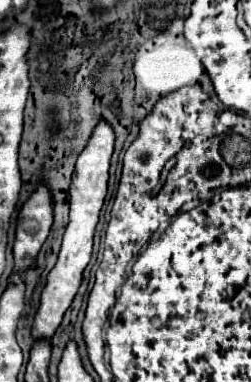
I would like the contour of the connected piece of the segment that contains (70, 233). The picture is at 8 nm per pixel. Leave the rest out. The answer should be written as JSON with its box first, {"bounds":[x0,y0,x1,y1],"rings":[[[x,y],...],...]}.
{"bounds":[31,122,115,342],"rings":[[[99,122],[99,126],[93,130],[87,148],[81,152],[77,166],[75,166],[75,174],[73,174],[73,184],[71,184],[71,214],[69,214],[69,226],[65,230],[63,236],[63,244],[61,244],[61,252],[57,258],[55,268],[49,272],[47,276],[47,284],[41,292],[41,306],[35,314],[33,320],[33,328],[31,328],[31,336],[33,340],[47,340],[51,342],[55,330],[61,326],[63,314],[69,310],[81,280],[83,280],[83,270],[91,260],[91,250],[93,250],[93,232],[99,220],[99,210],[103,206],[105,194],[107,194],[107,178],[109,178],[109,160],[113,154],[113,142],[115,142],[115,134],[113,128],[107,122]]]}

